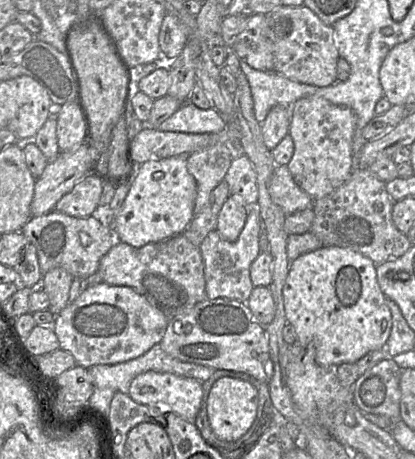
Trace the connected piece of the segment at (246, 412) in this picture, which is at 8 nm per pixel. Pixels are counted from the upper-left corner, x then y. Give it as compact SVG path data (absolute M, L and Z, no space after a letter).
M222 377L212 386L207 405L210 426L217 438L233 442L252 426L258 408L258 392L249 382Z

